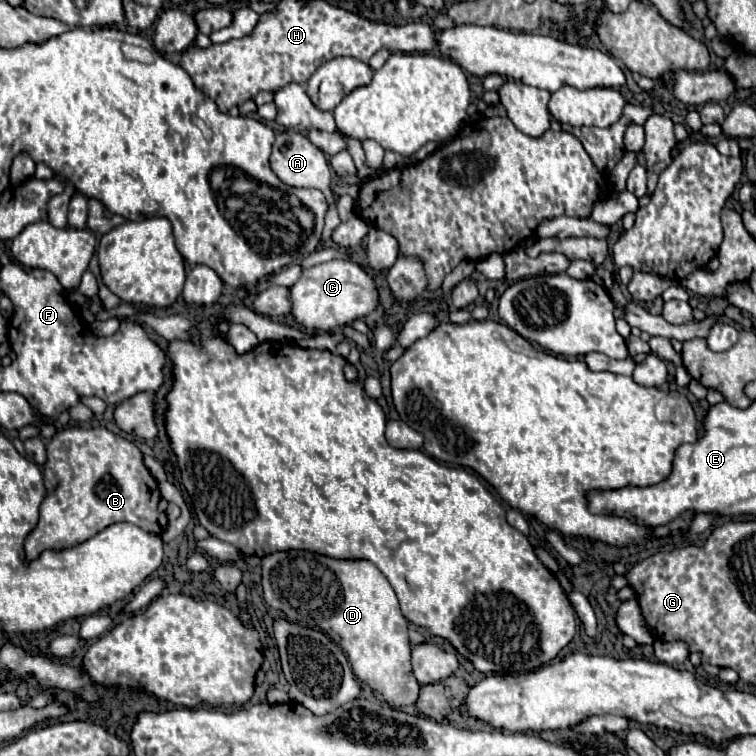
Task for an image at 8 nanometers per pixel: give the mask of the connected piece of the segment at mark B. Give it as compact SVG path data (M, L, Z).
M96 426L96 428L68 428L60 430L54 434L50 444L46 446L48 450L48 460L44 464L44 484L48 490L48 496L44 498L40 506L40 522L32 530L32 534L26 538L24 550L26 550L26 560L36 558L42 550L52 548L52 550L62 550L76 546L80 542L86 542L100 530L108 528L114 522L130 522L150 534L164 534L168 526L168 518L164 512L158 510L160 504L160 488L156 478L150 474L150 470L144 464L144 454L140 448L108 430L106 426Z

